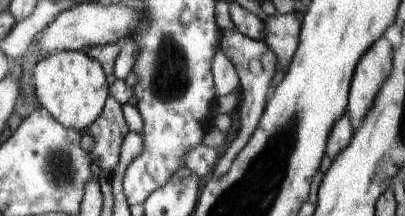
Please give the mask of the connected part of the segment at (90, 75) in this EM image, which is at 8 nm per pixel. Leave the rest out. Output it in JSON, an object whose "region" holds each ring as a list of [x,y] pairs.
{"region":[[[56,51],[44,55],[34,66],[34,92],[45,108],[64,128],[85,132],[102,114],[109,97],[107,74],[100,63],[80,51]]]}

